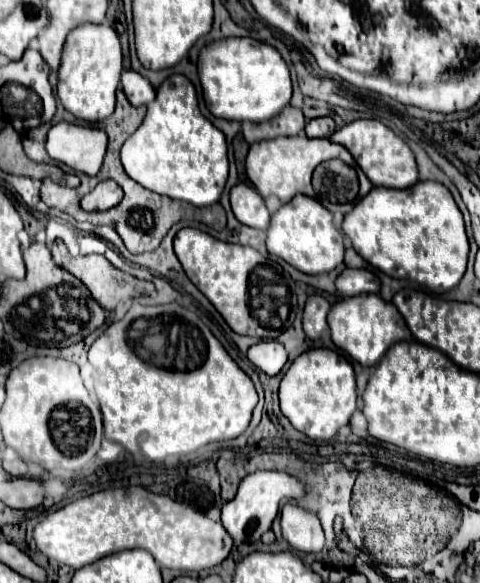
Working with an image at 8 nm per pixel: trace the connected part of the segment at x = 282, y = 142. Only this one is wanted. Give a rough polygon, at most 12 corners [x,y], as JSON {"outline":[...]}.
{"outline":[[278,137],[250,145],[246,173],[262,197],[314,197],[312,171],[342,159],[370,179],[330,139]]}

